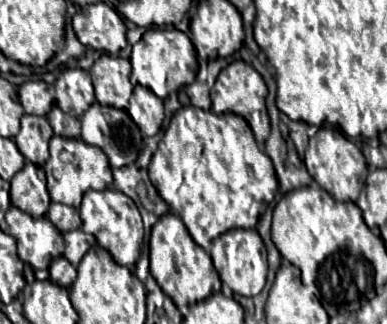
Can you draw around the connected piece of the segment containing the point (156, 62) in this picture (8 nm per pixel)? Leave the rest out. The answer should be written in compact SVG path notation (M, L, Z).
M149 28L143 38L132 46L130 55L131 74L130 82L141 85L155 92L159 98L165 98L171 90L181 88L183 84L191 84L197 76L197 54L187 38L187 34L176 28Z

